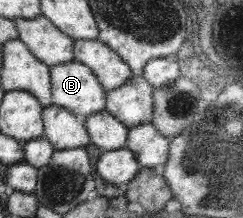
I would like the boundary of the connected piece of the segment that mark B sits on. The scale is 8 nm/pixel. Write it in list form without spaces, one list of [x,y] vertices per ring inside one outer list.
[[[71,61],[63,64],[55,64],[49,67],[51,104],[64,108],[82,121],[89,116],[104,110],[106,92],[98,84],[95,75],[80,62]]]

